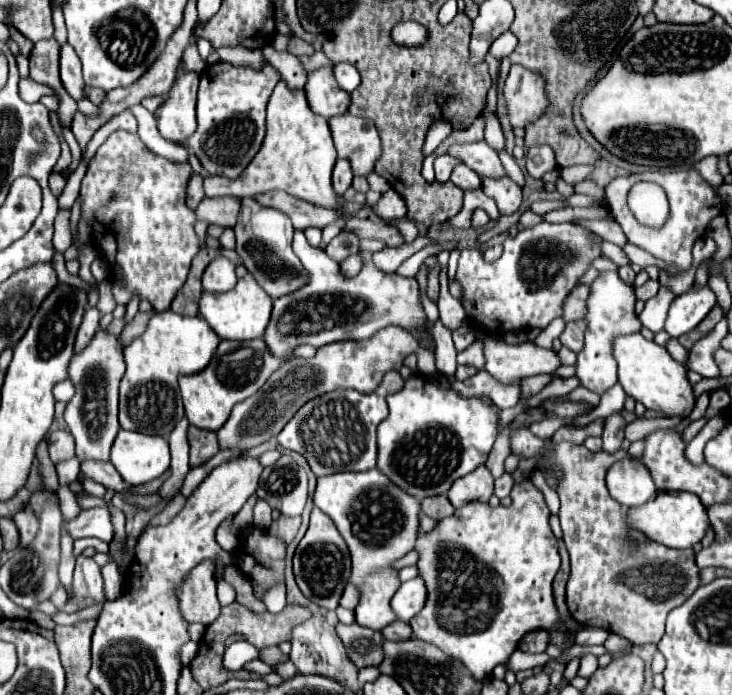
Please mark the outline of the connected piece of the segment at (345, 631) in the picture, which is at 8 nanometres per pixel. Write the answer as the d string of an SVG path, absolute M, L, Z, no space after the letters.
M338 623L336 625L336 633L342 639L348 657L352 659L352 663L362 669L362 667L378 667L384 659L384 651L382 651L382 643L384 637L380 631L372 631L368 627L362 627L358 623L352 625L344 625Z

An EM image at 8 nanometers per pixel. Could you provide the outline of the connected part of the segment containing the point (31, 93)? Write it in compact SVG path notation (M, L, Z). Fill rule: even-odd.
M20 79L20 97L28 103L36 103L42 95L52 95L52 89L48 89L46 85L40 85L32 79Z

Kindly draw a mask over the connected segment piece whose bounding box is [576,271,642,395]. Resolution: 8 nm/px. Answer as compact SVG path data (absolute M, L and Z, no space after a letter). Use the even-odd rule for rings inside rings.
M604 271L600 277L590 285L590 297L588 297L588 331L586 331L586 345L578 353L576 361L576 375L582 381L582 385L598 395L602 395L608 387L616 383L616 365L612 357L612 345L614 339L626 333L640 332L642 324L637 315L634 315L634 289L628 287L616 271Z

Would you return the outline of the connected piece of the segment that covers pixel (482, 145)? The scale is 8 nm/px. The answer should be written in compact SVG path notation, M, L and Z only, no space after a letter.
M486 141L470 143L470 145L454 145L448 151L454 157L460 157L464 165L476 171L480 177L506 177L506 171L498 159L498 153L486 145Z

